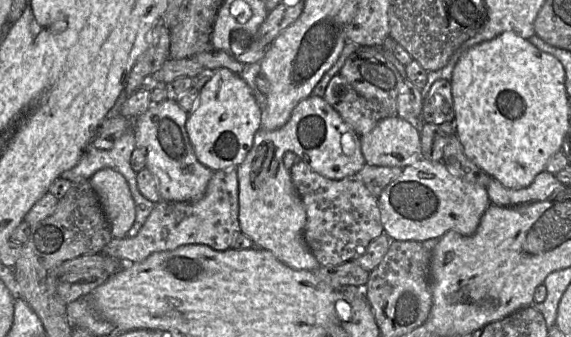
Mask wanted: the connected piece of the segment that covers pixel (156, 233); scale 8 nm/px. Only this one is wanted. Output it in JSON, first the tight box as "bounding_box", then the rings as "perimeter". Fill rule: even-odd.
{"bounding_box":[102,167,241,265],"perimeter":[[[236,167],[215,171],[208,183],[204,196],[195,202],[172,202],[161,200],[147,217],[135,237],[112,238],[102,249],[102,254],[120,259],[124,265],[145,260],[155,252],[172,251],[183,245],[204,244],[217,251],[230,248],[234,237],[241,232],[238,220],[238,176]]]}

